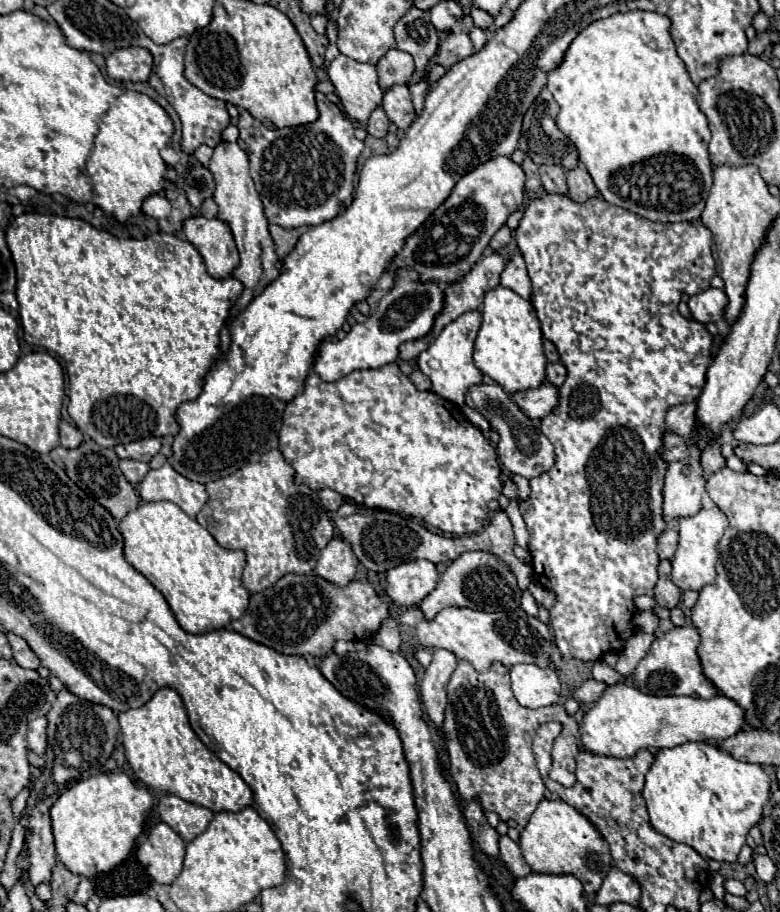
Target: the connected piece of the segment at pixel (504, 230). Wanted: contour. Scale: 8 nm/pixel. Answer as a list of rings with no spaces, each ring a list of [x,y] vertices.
[[[504,225],[504,227],[500,227],[498,229],[498,233],[490,239],[490,247],[494,249],[494,251],[498,251],[498,249],[502,249],[502,247],[506,247],[506,243],[512,239],[512,231]]]

